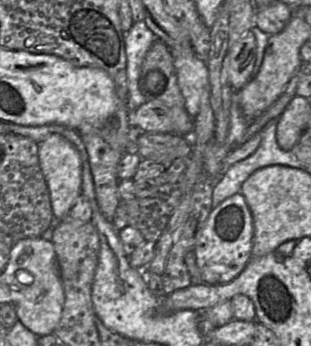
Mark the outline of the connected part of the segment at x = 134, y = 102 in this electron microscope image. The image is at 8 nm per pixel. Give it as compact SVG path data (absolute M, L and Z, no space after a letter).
M144 21L133 23L124 33L128 104L131 110L146 103L139 90L139 77L143 60L156 39Z

